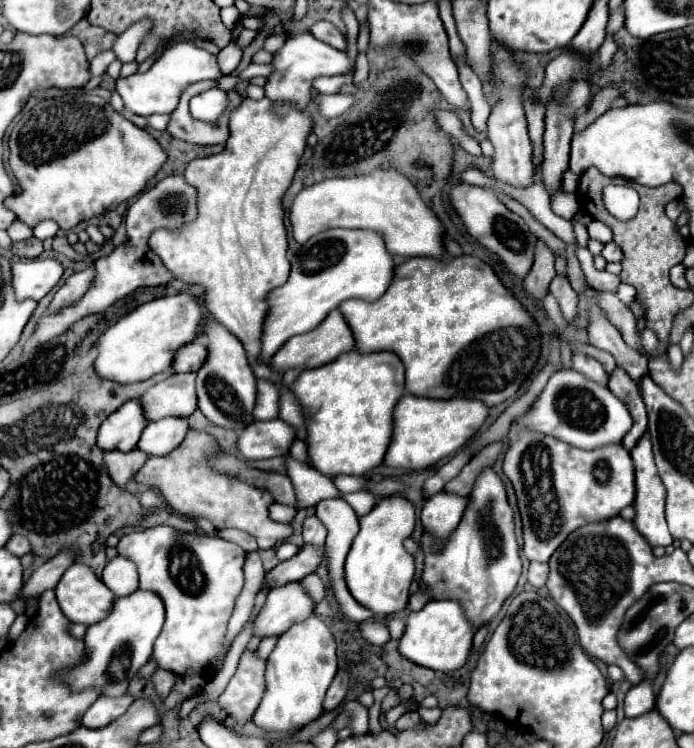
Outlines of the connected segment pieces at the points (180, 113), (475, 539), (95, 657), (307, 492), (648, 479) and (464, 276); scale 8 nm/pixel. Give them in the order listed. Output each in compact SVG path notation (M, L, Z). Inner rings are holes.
M188 89L184 93L182 101L178 103L176 111L172 113L168 133L176 139L182 139L182 141L188 141L188 143L194 143L194 145L224 145L230 137L230 129L228 129L230 111L224 113L216 121L216 125L194 121L190 117L190 111L188 111L188 99L190 97L192 97L192 89Z
M486 467L476 477L472 499L468 501L460 525L446 541L446 547L434 555L430 539L422 535L422 549L426 553L422 583L426 585L430 599L460 603L474 629L488 625L498 615L506 597L512 595L522 573L518 539L514 533L514 511L508 503L506 485L492 467Z
M136 589L126 597L116 597L110 613L102 621L90 625L84 635L86 645L84 667L68 671L64 679L68 679L72 689L98 687L104 695L112 697L126 693L130 679L152 657L152 645L160 635L162 623L164 623L164 603L160 601L160 595Z
M290 453L284 455L286 459L286 471L288 477L294 483L296 497L298 497L298 507L312 507L324 497L342 497L342 493L336 489L328 477L322 477L316 469L308 467L306 463L294 459Z
M648 433L638 441L638 445L630 451L632 459L634 459L634 469L636 469L636 499L634 499L634 509L636 509L636 517L634 517L634 527L642 533L642 537L646 537L650 547L668 547L672 545L672 537L670 531L666 527L666 519L664 519L664 485L656 473L656 465L654 465L654 455L652 455L652 443Z
M470 255L448 257L442 261L430 257L406 259L402 265L394 267L392 283L378 301L366 303L352 299L344 301L338 311L344 315L348 327L354 333L356 351L390 351L400 357L406 369L404 387L416 397L456 397L482 401L488 407L498 405L516 393L540 355L540 333L534 319L500 283L492 267Z

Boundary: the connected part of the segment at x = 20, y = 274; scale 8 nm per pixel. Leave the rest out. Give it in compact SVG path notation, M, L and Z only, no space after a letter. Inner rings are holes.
M32 259L12 263L12 285L18 299L32 297L40 301L62 277L64 267L52 259Z

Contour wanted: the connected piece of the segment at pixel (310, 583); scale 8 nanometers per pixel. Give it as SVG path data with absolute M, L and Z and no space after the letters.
M310 573L308 577L300 579L300 583L306 587L306 593L312 597L314 603L318 603L318 601L324 599L324 595L326 595L326 587L324 587L324 583L320 581L320 577L318 577L316 573Z

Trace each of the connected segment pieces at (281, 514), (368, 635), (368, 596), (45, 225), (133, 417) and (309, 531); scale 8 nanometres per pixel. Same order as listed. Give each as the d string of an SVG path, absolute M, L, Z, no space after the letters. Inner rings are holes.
M274 502L269 507L269 516L278 522L289 524L295 515L297 514L298 509L295 507L290 507L287 505L282 505L280 503Z
M364 623L362 637L370 645L382 645L388 641L388 629L384 623Z
M388 497L374 505L374 509L360 517L360 533L356 535L346 557L346 585L352 597L374 615L388 617L404 611L410 597L410 583L414 577L414 559L404 549L404 539L414 531L414 507L402 497Z
M40 221L38 225L34 225L34 227L32 227L32 235L44 241L44 239L54 237L54 235L58 233L58 229L60 229L60 227L58 227L54 221Z
M128 401L102 421L98 431L98 445L104 451L120 449L124 453L128 449L134 449L146 425L148 421L140 409L140 401Z
M306 517L302 537L304 537L304 543L308 543L308 545L324 545L326 529L316 517Z

